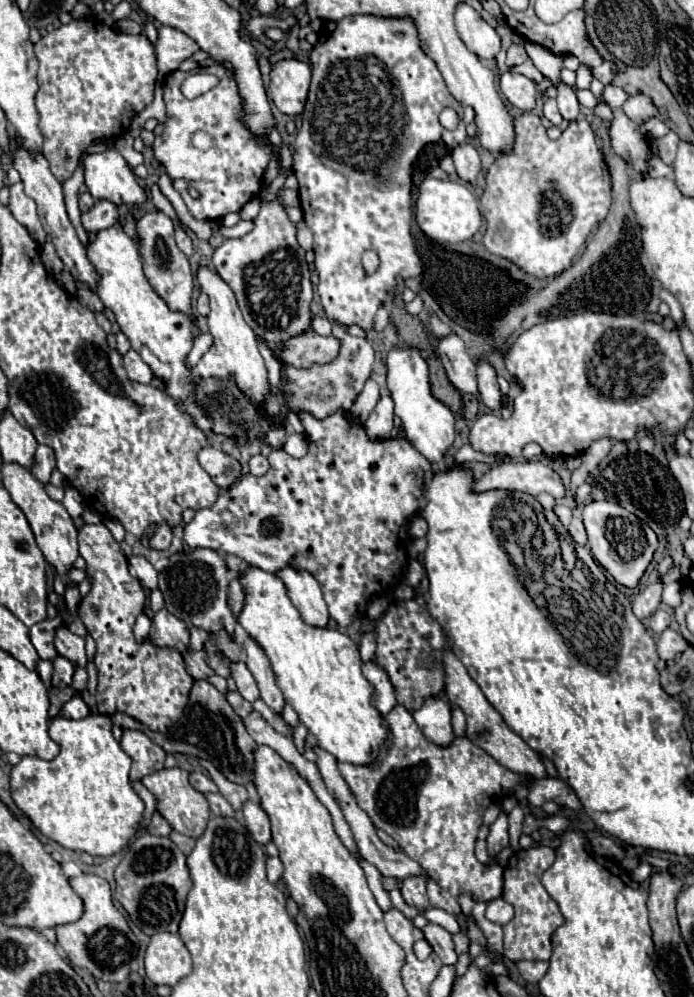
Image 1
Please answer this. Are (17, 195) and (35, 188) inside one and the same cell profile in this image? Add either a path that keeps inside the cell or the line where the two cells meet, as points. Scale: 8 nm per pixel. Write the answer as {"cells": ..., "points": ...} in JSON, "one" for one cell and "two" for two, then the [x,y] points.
{"cells":"two","points":[[21,181],[26,194],[37,204],[38,216],[44,230],[47,232],[47,236]]}

